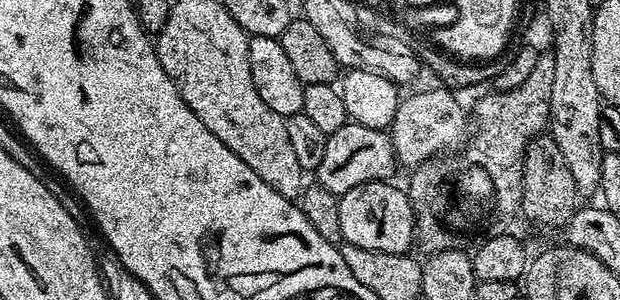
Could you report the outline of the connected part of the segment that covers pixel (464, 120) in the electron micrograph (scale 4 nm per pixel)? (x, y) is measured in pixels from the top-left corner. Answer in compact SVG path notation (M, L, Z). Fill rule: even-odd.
M440 87L435 90L414 92L413 96L402 98L397 105L395 117L389 128L394 158L401 166L415 169L437 154L459 148L471 133L471 121L452 90ZM420 164L420 165L419 165Z

